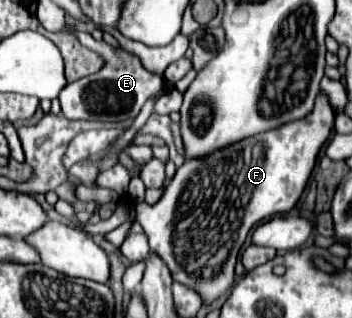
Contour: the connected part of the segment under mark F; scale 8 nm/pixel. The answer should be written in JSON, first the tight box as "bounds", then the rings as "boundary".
{"bounds":[136,94,334,302],"boundary":[[[320,94],[316,98],[314,110],[302,120],[294,120],[280,128],[256,134],[252,138],[244,138],[240,142],[234,142],[226,148],[214,150],[200,158],[186,158],[184,164],[176,170],[174,178],[170,180],[172,186],[170,184],[166,186],[162,198],[154,206],[148,206],[144,202],[138,204],[136,220],[144,228],[150,248],[170,268],[172,278],[200,292],[204,302],[214,302],[218,296],[222,296],[234,282],[236,258],[252,226],[256,226],[268,216],[286,214],[300,200],[300,194],[316,164],[318,150],[326,142],[332,124],[334,124],[334,112],[328,106],[324,94]]]}

